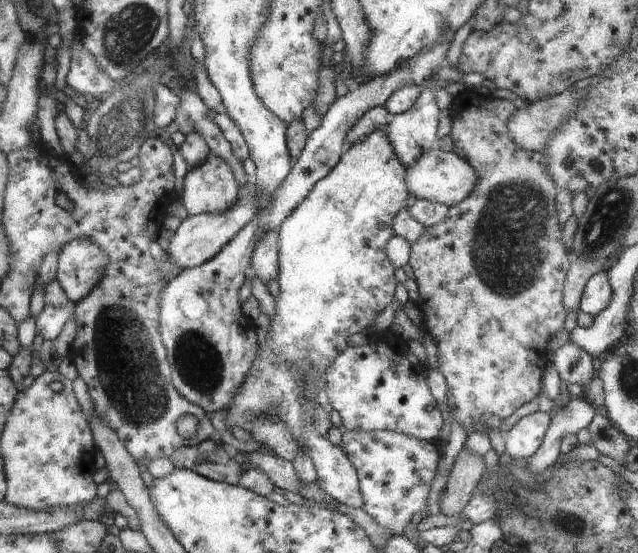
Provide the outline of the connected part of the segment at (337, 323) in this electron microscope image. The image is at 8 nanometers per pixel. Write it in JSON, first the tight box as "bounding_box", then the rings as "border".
{"bounding_box":[226,128,408,509],"border":[[[378,128],[378,130],[372,132],[370,136],[366,136],[364,140],[356,142],[353,145],[346,148],[344,154],[340,156],[340,160],[334,165],[334,168],[330,170],[330,174],[318,181],[314,188],[310,190],[310,194],[302,200],[298,208],[294,210],[292,214],[281,224],[281,228],[278,230],[278,240],[280,243],[280,276],[278,277],[278,284],[280,287],[280,294],[275,298],[276,300],[276,316],[270,321],[270,332],[266,335],[262,335],[264,343],[258,347],[258,362],[254,362],[254,366],[250,373],[245,378],[245,384],[238,389],[238,394],[234,397],[233,404],[226,409],[228,422],[227,426],[238,426],[238,428],[244,428],[251,432],[254,420],[256,418],[264,416],[270,416],[274,420],[284,420],[287,426],[291,429],[291,434],[299,444],[299,448],[306,450],[314,463],[318,479],[316,484],[322,489],[330,498],[335,502],[342,503],[343,505],[362,509],[365,505],[365,498],[361,494],[360,488],[360,476],[357,474],[357,469],[353,465],[349,455],[342,450],[340,445],[333,445],[328,441],[325,436],[322,436],[317,426],[314,426],[316,421],[316,396],[318,396],[318,383],[322,374],[328,370],[329,366],[338,358],[339,354],[344,352],[346,344],[348,344],[348,338],[356,332],[364,332],[364,328],[368,328],[376,316],[392,302],[394,298],[394,288],[396,288],[396,278],[394,278],[394,268],[390,262],[389,255],[386,254],[385,246],[388,244],[389,239],[395,234],[393,231],[393,218],[397,216],[401,210],[408,207],[408,170],[401,160],[397,157],[396,151],[393,149],[393,144],[389,142],[388,136],[385,134],[384,129]]]}

